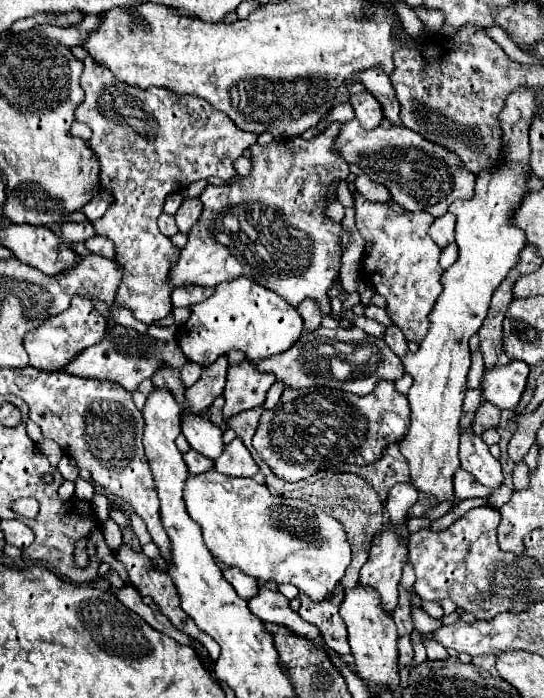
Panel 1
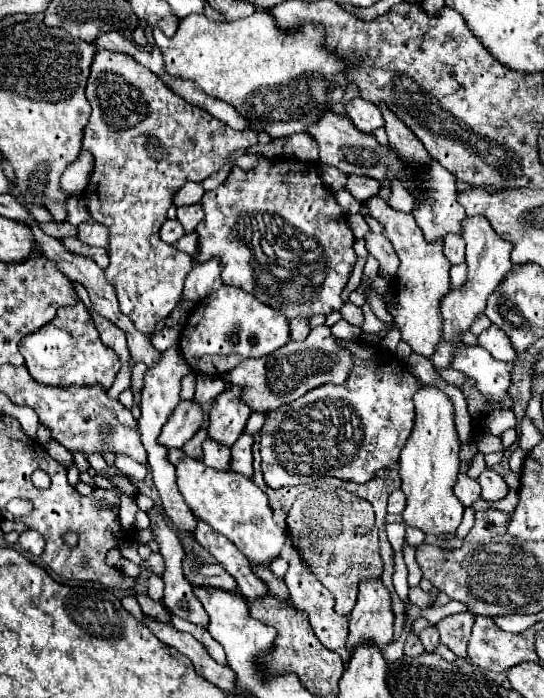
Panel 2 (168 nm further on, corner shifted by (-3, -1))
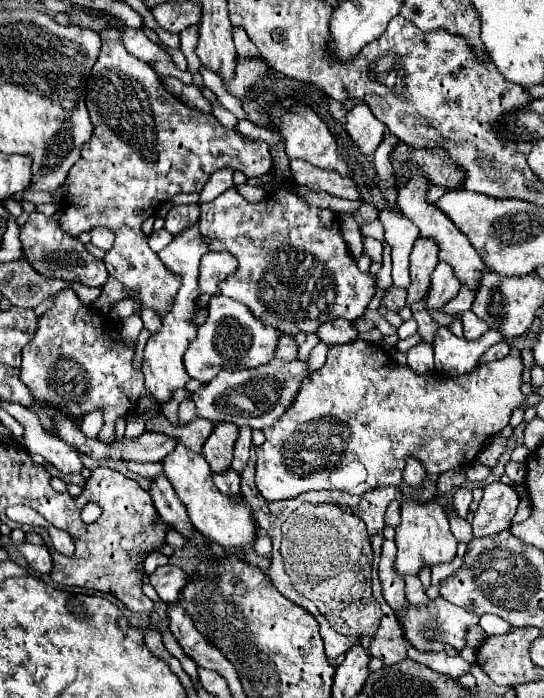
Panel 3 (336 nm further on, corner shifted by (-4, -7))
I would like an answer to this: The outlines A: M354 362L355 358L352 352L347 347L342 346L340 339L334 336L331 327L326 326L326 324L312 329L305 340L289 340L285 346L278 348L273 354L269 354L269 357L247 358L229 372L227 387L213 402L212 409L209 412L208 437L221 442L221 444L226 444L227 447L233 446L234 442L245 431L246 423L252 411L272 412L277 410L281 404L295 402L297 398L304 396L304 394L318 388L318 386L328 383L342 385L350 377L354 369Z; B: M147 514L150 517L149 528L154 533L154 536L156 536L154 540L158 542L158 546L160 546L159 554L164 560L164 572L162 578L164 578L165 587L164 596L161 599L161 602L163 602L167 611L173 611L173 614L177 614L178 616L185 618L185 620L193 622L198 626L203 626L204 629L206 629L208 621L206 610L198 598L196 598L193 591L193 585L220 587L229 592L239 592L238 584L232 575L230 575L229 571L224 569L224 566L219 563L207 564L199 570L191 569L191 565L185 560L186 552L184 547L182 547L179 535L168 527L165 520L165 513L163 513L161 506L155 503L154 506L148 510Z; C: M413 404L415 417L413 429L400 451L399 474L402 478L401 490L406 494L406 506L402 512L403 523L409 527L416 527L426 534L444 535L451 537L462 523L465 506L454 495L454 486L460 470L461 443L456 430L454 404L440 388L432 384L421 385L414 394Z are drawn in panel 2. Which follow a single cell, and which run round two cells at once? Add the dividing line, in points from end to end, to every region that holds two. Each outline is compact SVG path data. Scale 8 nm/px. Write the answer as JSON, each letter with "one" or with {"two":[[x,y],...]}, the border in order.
{"A":{"two":[[228,384],[235,384],[241,388],[241,397],[252,410]]},"B":{"two":[[184,559],[182,570],[185,578],[192,585]]},"C":"one"}

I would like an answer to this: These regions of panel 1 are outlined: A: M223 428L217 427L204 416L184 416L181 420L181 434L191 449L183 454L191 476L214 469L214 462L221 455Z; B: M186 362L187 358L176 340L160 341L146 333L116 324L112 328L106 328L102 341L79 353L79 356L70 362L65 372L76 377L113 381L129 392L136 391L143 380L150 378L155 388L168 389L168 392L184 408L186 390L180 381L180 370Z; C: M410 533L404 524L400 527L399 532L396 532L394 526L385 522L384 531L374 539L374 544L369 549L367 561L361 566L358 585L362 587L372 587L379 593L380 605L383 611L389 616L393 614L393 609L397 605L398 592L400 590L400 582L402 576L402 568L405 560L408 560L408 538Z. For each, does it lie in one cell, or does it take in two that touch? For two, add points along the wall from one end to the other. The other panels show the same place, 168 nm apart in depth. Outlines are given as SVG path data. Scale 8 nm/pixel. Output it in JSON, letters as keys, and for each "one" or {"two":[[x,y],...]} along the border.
{"A":{"two":[[191,448],[203,454],[214,461]]},"B":{"two":[[179,370],[176,367],[164,366],[160,367],[149,377]]},"C":"one"}

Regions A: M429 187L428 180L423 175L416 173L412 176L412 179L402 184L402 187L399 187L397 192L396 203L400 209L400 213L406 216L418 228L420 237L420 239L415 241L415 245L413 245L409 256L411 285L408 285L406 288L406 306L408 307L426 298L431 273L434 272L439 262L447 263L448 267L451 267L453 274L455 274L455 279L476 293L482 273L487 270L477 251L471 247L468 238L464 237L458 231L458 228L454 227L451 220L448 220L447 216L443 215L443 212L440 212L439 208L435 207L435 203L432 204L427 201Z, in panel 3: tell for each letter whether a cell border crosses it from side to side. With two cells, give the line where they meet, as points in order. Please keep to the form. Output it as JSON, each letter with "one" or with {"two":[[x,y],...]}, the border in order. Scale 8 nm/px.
{"A":{"two":[[420,239],[425,238],[435,245],[439,261]]}}

